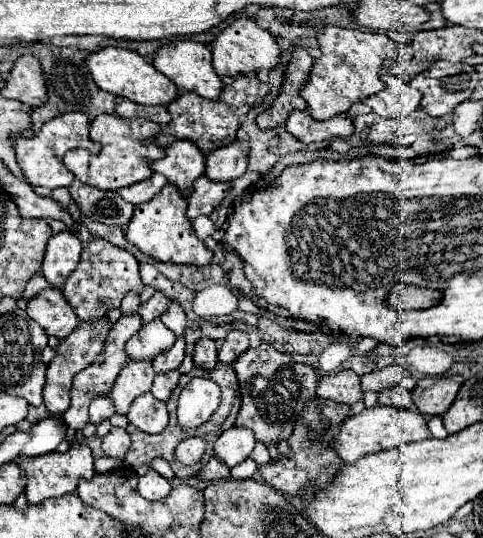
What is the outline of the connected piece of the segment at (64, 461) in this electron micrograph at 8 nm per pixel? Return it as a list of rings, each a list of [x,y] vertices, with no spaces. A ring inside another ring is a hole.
[[[76,443],[66,453],[52,451],[44,457],[20,457],[20,461],[16,461],[16,463],[28,475],[28,483],[26,483],[28,503],[40,503],[48,497],[62,497],[66,493],[74,493],[80,477],[90,479],[94,475],[94,457],[86,443]]]

